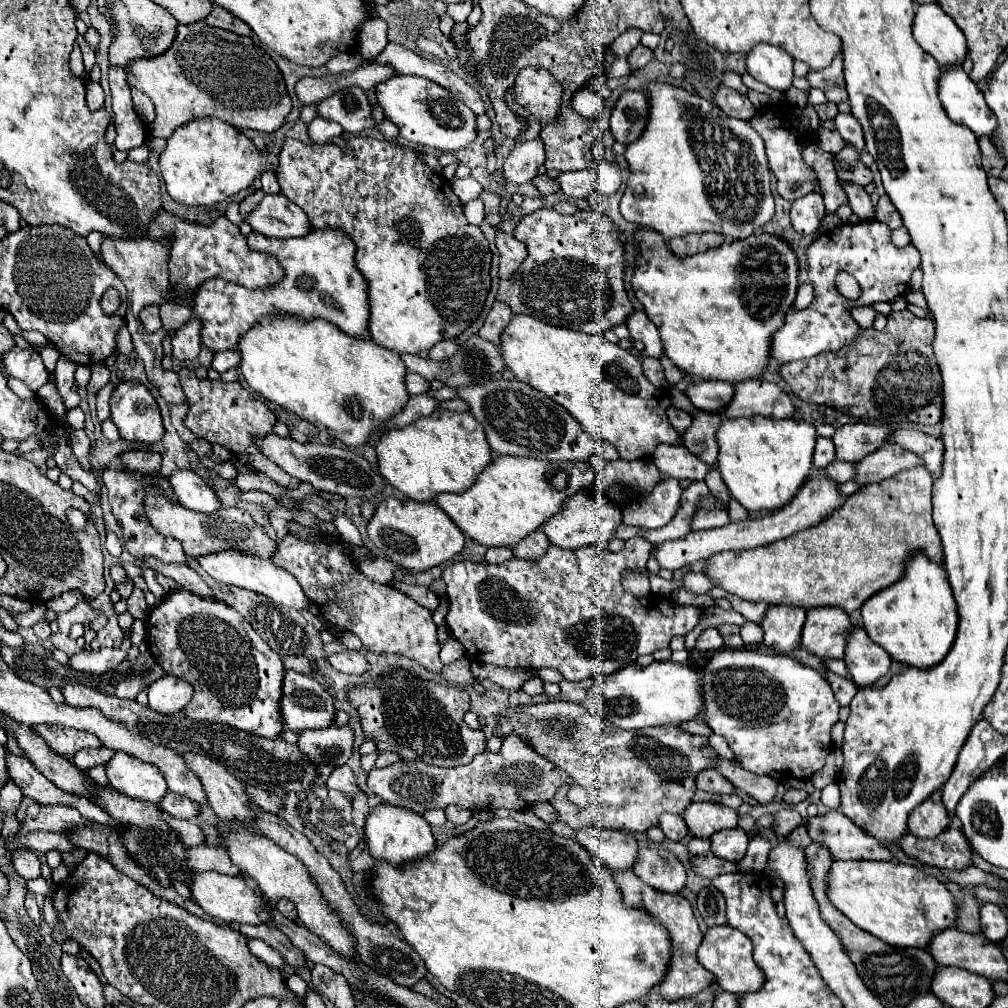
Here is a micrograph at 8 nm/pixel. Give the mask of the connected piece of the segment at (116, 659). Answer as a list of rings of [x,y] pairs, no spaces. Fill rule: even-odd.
[[[123,640],[121,648],[117,650],[83,650],[69,658],[69,668],[81,672],[81,674],[105,674],[113,668],[117,668],[125,658],[127,650],[131,648],[129,640]]]

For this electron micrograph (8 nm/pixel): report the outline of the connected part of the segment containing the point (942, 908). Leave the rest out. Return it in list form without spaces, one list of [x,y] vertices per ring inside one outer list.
[[[833,860],[831,870],[827,874],[827,898],[829,902],[845,914],[855,926],[863,928],[865,932],[877,936],[879,940],[885,940],[891,946],[897,948],[927,948],[929,940],[935,932],[941,932],[943,928],[955,926],[957,918],[957,904],[953,902],[953,896],[947,892],[945,884],[939,882],[935,876],[907,864],[893,864],[893,862],[839,862]]]

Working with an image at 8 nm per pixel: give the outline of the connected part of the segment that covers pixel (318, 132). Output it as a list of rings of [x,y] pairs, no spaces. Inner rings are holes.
[[[319,116],[309,124],[309,138],[315,144],[333,144],[333,138],[337,138],[341,132],[343,128],[339,124]]]

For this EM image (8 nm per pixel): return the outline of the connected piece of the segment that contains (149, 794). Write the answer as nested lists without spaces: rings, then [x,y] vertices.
[[[115,752],[113,758],[105,764],[105,770],[109,784],[135,800],[157,804],[167,792],[163,774],[155,766],[141,762],[131,754]]]

